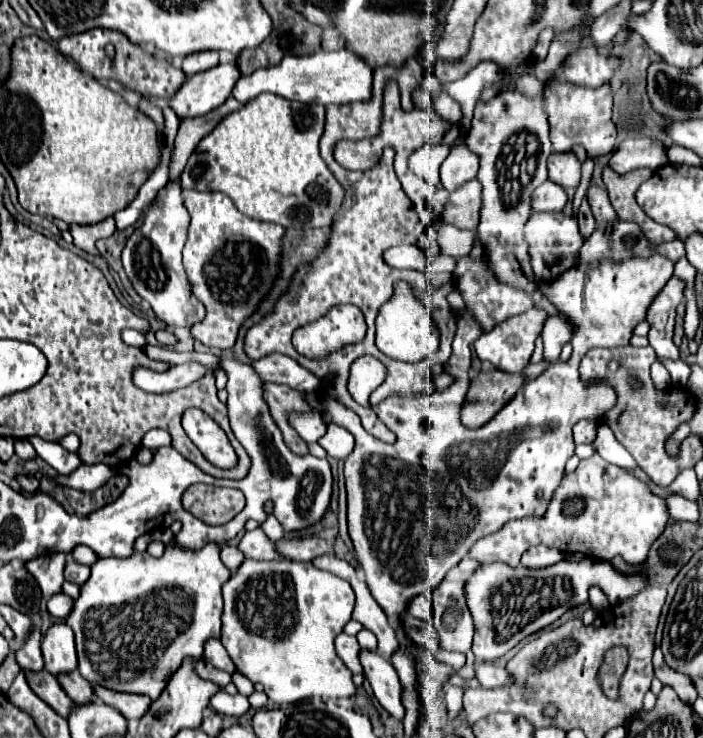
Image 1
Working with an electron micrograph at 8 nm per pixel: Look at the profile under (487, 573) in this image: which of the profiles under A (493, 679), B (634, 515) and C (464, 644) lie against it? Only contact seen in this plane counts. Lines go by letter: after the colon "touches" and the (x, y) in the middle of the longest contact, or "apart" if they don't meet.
A: touches (487, 661)
B: touches (500, 562)
C: touches (470, 614)

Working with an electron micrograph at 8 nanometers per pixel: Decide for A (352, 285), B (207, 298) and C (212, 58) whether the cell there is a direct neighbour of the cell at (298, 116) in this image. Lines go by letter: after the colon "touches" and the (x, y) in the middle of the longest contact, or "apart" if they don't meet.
A: touches (329, 168)
B: touches (235, 205)
C: apart

